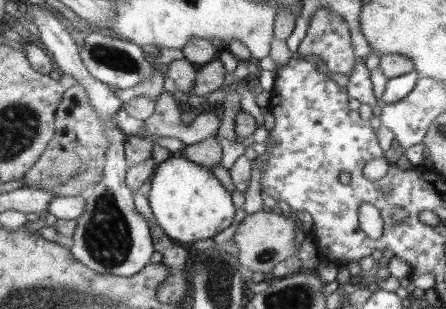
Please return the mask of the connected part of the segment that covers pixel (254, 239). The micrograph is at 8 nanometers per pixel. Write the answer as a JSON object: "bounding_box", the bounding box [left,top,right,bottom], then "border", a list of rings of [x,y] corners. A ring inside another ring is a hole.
{"bounding_box":[232,211,298,278],"border":[[[264,211],[247,214],[243,218],[243,222],[237,226],[237,231],[232,237],[239,250],[238,261],[243,268],[247,268],[253,273],[262,272],[271,278],[275,265],[297,254],[298,245],[295,244],[297,224],[287,213],[281,216]]]}

